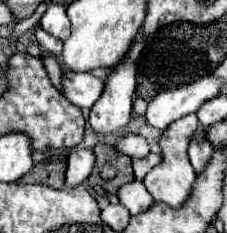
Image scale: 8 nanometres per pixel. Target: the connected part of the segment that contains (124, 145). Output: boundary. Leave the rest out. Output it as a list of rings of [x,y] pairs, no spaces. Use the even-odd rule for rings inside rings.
[[[128,133],[124,137],[120,137],[114,144],[114,148],[118,151],[118,155],[128,155],[128,157],[146,157],[146,153],[150,151],[148,149],[148,143],[146,139],[134,135],[134,133]]]

